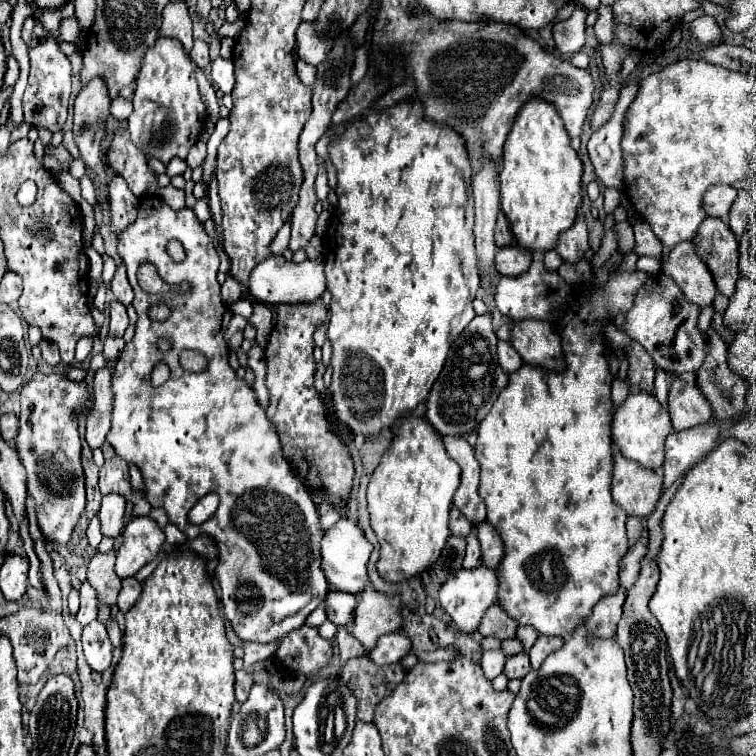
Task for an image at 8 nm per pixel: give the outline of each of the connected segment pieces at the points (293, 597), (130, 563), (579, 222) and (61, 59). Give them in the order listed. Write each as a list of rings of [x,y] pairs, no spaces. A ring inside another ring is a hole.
[[[146,196],[146,198],[140,200],[140,212],[138,212],[136,222],[134,222],[132,226],[128,226],[126,232],[118,238],[118,254],[122,256],[122,260],[124,260],[124,264],[126,264],[126,268],[128,268],[128,280],[130,280],[130,284],[132,284],[132,288],[134,288],[134,302],[132,302],[132,304],[134,304],[134,308],[136,308],[136,312],[138,312],[138,322],[136,322],[136,334],[134,334],[134,338],[124,346],[124,350],[122,350],[118,362],[116,362],[114,374],[112,374],[114,410],[112,410],[112,428],[110,428],[110,432],[108,432],[108,442],[112,444],[114,452],[116,452],[120,458],[124,458],[128,464],[138,466],[138,470],[140,470],[142,476],[144,476],[146,488],[148,488],[146,500],[150,502],[152,508],[162,508],[162,510],[166,512],[168,518],[188,518],[190,508],[192,508],[202,496],[206,496],[206,494],[210,494],[210,492],[216,492],[216,494],[220,496],[220,506],[218,506],[218,510],[214,512],[214,516],[212,516],[210,520],[206,520],[204,524],[196,526],[196,530],[202,532],[202,534],[210,534],[212,540],[216,542],[216,548],[218,548],[218,566],[216,566],[216,570],[214,570],[214,576],[216,576],[216,580],[218,580],[218,584],[220,584],[222,612],[224,612],[224,616],[230,620],[230,624],[232,624],[236,636],[238,636],[242,642],[250,640],[250,642],[262,642],[262,644],[264,644],[264,642],[280,640],[282,636],[286,636],[286,634],[292,632],[294,628],[300,628],[300,626],[304,624],[306,616],[308,616],[318,604],[322,604],[324,598],[326,598],[328,582],[326,582],[326,576],[322,574],[322,568],[320,568],[320,562],[322,562],[322,558],[320,558],[320,540],[322,540],[324,530],[322,530],[320,520],[318,520],[318,506],[316,506],[314,500],[310,498],[310,492],[306,490],[306,486],[302,484],[302,480],[300,480],[300,478],[292,472],[292,468],[288,466],[288,462],[286,462],[286,458],[284,458],[284,454],[282,454],[282,446],[280,446],[278,434],[276,434],[276,430],[274,430],[274,424],[266,418],[266,410],[256,402],[254,390],[246,384],[246,380],[240,380],[240,378],[236,376],[236,372],[234,372],[234,370],[230,368],[230,364],[228,364],[228,346],[226,346],[226,342],[224,342],[224,330],[226,330],[228,320],[232,318],[232,312],[230,312],[230,308],[228,308],[228,306],[222,302],[222,298],[220,298],[220,284],[218,284],[218,280],[216,280],[216,272],[218,272],[218,264],[220,264],[218,252],[216,252],[216,248],[212,246],[212,240],[206,236],[204,226],[200,224],[200,220],[196,218],[196,214],[194,214],[190,208],[172,210],[172,208],[166,206],[158,196]],[[168,240],[178,240],[178,242],[184,246],[186,258],[184,258],[182,262],[174,262],[174,260],[168,256],[168,250],[166,250]],[[142,262],[154,264],[158,276],[160,276],[166,284],[178,286],[178,284],[182,284],[182,282],[190,282],[190,284],[194,286],[194,290],[188,292],[188,294],[176,294],[176,292],[172,292],[170,298],[168,298],[168,296],[160,296],[160,294],[148,294],[148,292],[144,292],[144,290],[140,288],[140,284],[138,284],[138,278],[136,278],[138,266],[140,266]],[[160,300],[164,300],[164,302],[172,308],[170,318],[164,320],[164,322],[152,320],[152,318],[148,316],[150,306],[156,304],[156,302],[160,302]],[[160,338],[168,338],[168,340],[174,344],[172,350],[160,352],[158,346],[156,346]],[[182,350],[198,350],[198,352],[202,352],[202,354],[208,358],[206,370],[202,370],[202,372],[188,372],[188,370],[184,370],[184,368],[180,366],[180,352],[182,352]],[[158,362],[168,364],[168,368],[170,368],[170,378],[168,378],[162,386],[152,386],[150,374],[152,374],[152,370],[154,370],[154,366],[156,366]]]
[[[148,516],[132,518],[122,530],[122,546],[118,550],[116,574],[124,580],[134,576],[142,566],[154,560],[162,548],[164,532]]]
[[[582,216],[576,218],[574,226],[570,230],[566,230],[558,244],[556,244],[556,252],[560,254],[560,258],[568,264],[576,264],[584,258],[588,250],[588,232],[586,232],[586,222]]]
[[[48,36],[44,42],[38,42],[30,48],[30,76],[28,86],[22,96],[24,122],[34,122],[36,126],[44,126],[50,132],[62,130],[68,116],[68,100],[70,100],[70,84],[72,84],[72,66],[66,54],[60,50],[58,42]]]

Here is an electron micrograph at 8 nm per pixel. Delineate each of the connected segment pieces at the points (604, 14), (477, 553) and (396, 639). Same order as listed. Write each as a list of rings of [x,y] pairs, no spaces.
[[[598,8],[598,20],[594,24],[594,32],[600,42],[610,42],[614,36],[614,22],[612,22],[612,8]]]
[[[472,532],[468,540],[468,548],[466,548],[466,558],[464,558],[464,566],[466,568],[474,568],[482,564],[482,550],[480,550],[480,542],[476,538],[476,534]]]
[[[394,632],[394,634],[384,634],[382,638],[378,638],[376,646],[368,652],[368,656],[378,666],[386,666],[386,664],[400,662],[408,652],[410,652],[410,638],[402,632]]]

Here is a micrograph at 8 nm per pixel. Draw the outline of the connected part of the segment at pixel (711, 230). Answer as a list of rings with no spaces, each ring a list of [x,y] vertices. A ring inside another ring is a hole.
[[[706,216],[702,220],[702,226],[698,226],[696,238],[690,242],[694,244],[696,254],[708,266],[718,292],[724,296],[732,296],[736,280],[740,278],[740,266],[738,240],[728,222],[722,218]]]

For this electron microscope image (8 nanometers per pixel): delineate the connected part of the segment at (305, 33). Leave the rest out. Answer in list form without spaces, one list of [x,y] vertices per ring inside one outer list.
[[[302,22],[298,26],[296,42],[298,42],[298,56],[314,66],[318,66],[322,60],[326,60],[328,50],[332,46],[332,42],[326,36],[316,34],[314,22]]]

